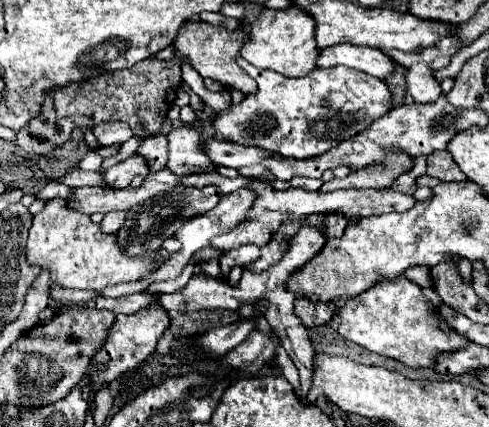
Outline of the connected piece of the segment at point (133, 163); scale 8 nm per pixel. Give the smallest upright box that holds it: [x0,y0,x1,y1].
[102,155,150,189]

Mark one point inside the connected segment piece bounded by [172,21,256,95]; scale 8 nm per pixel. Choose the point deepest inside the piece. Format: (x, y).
(212, 51)

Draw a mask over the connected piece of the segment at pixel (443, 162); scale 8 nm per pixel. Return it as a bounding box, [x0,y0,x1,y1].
[428,149,466,181]

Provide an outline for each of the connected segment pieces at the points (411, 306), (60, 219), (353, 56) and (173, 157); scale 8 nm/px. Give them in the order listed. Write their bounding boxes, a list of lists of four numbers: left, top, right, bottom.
[[336,277,468,367],[26,199,158,291],[318,45,394,79],[168,127,212,173]]

